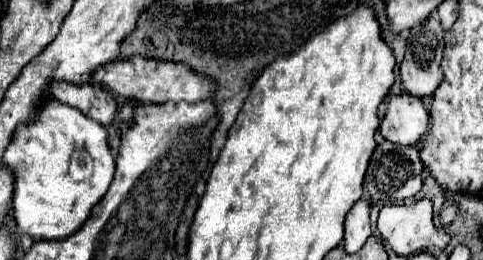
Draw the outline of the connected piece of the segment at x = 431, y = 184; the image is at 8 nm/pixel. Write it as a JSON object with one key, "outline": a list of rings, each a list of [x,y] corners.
{"outline":[[[429,176],[424,182],[423,187],[417,195],[409,199],[409,205],[416,203],[422,198],[429,198],[433,202],[433,216],[434,221],[440,220],[440,210],[442,209],[446,200],[445,193],[440,188],[436,180]]]}

